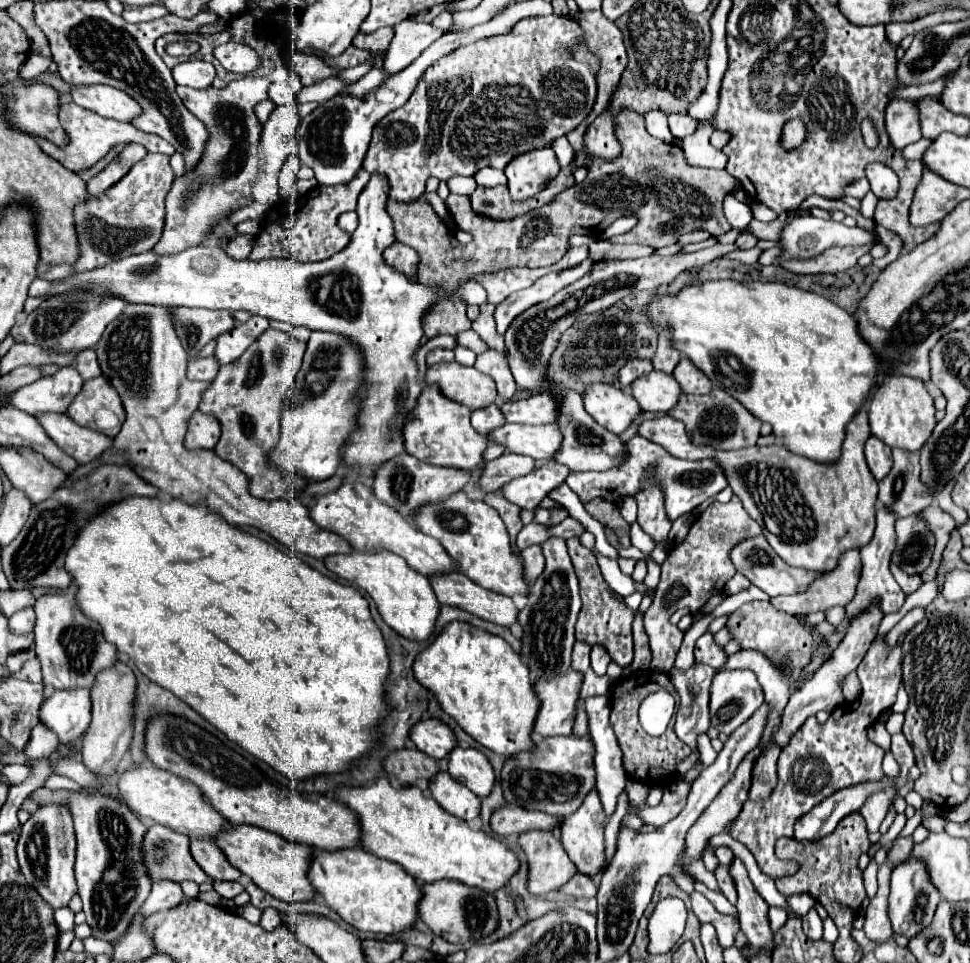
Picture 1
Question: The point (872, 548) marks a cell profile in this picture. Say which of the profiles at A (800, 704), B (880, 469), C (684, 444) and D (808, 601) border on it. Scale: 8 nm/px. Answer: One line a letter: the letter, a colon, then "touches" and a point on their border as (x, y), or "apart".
A: touches (849, 625)
B: apart
C: touches (874, 527)
D: touches (859, 578)

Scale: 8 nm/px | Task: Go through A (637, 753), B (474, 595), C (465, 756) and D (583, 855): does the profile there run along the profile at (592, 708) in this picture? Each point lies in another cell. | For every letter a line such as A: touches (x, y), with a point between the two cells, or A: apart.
A: touches (616, 736)
B: apart
C: apart
D: touches (601, 802)

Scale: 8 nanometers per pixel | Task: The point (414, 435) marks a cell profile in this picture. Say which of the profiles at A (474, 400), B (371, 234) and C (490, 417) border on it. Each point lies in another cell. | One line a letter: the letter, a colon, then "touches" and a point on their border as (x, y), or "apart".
A: touches (447, 396)
B: touches (405, 417)
C: touches (473, 426)

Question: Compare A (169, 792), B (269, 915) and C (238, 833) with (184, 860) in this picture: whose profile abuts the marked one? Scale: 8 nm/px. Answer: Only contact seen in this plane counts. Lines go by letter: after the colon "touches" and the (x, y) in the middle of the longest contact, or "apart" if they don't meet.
A: touches (172, 829)
B: apart
C: apart

